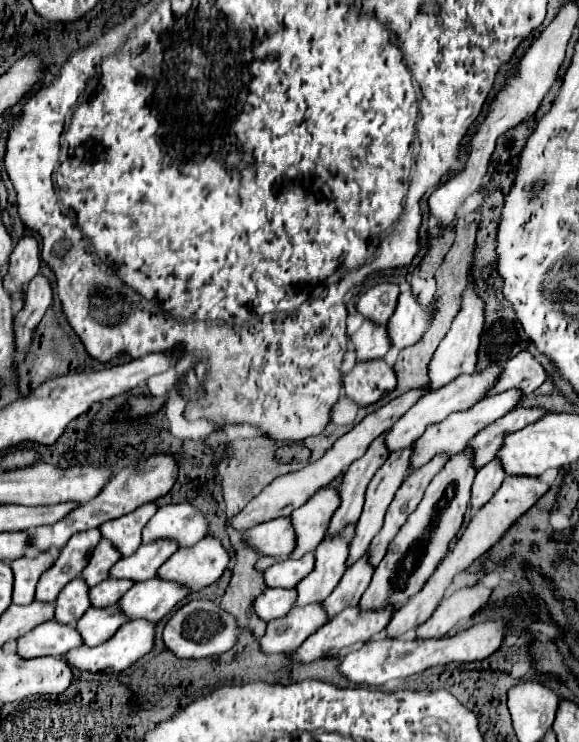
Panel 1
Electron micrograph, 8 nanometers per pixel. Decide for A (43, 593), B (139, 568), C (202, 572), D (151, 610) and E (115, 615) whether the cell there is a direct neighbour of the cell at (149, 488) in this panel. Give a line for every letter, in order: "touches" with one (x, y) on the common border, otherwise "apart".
A: touches (76, 533)
B: apart
C: apart
D: apart
E: apart

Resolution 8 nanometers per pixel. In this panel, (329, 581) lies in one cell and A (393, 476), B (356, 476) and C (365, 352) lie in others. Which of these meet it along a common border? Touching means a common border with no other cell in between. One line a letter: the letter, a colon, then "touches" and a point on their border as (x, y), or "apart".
A: touches (348, 545)
B: touches (340, 533)
C: apart

